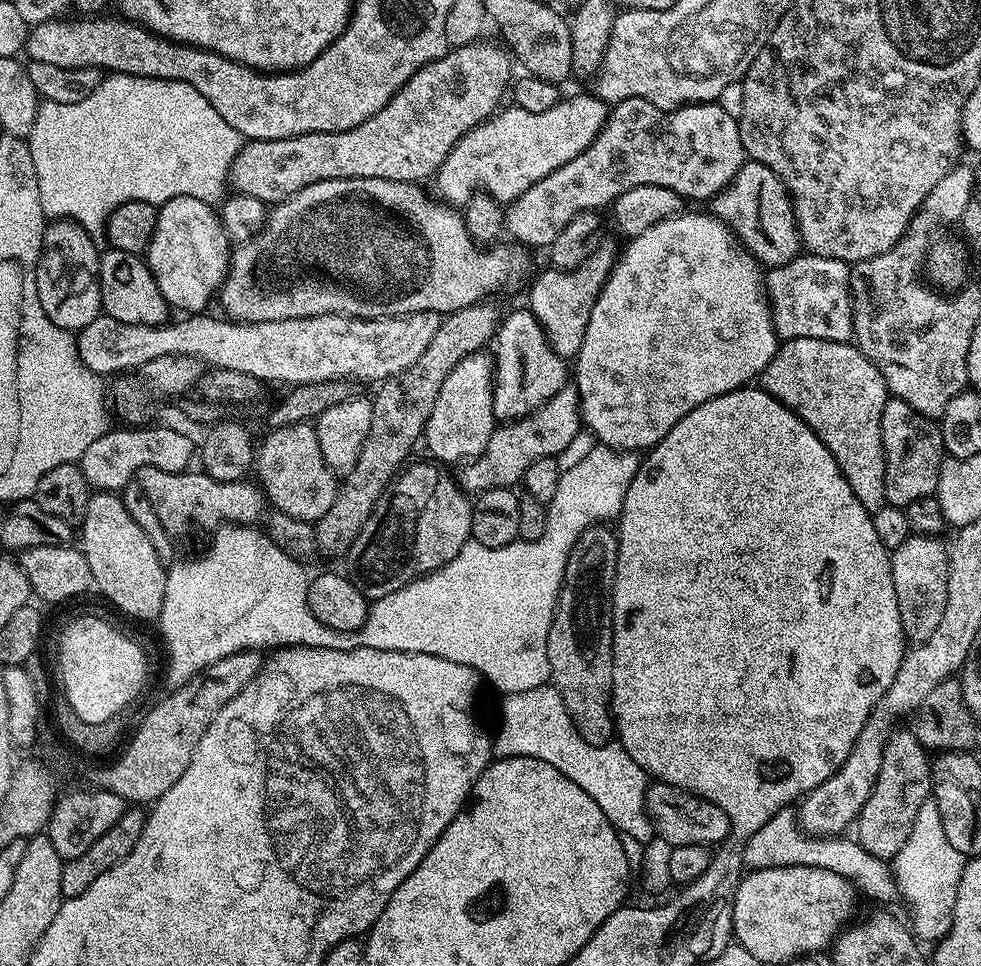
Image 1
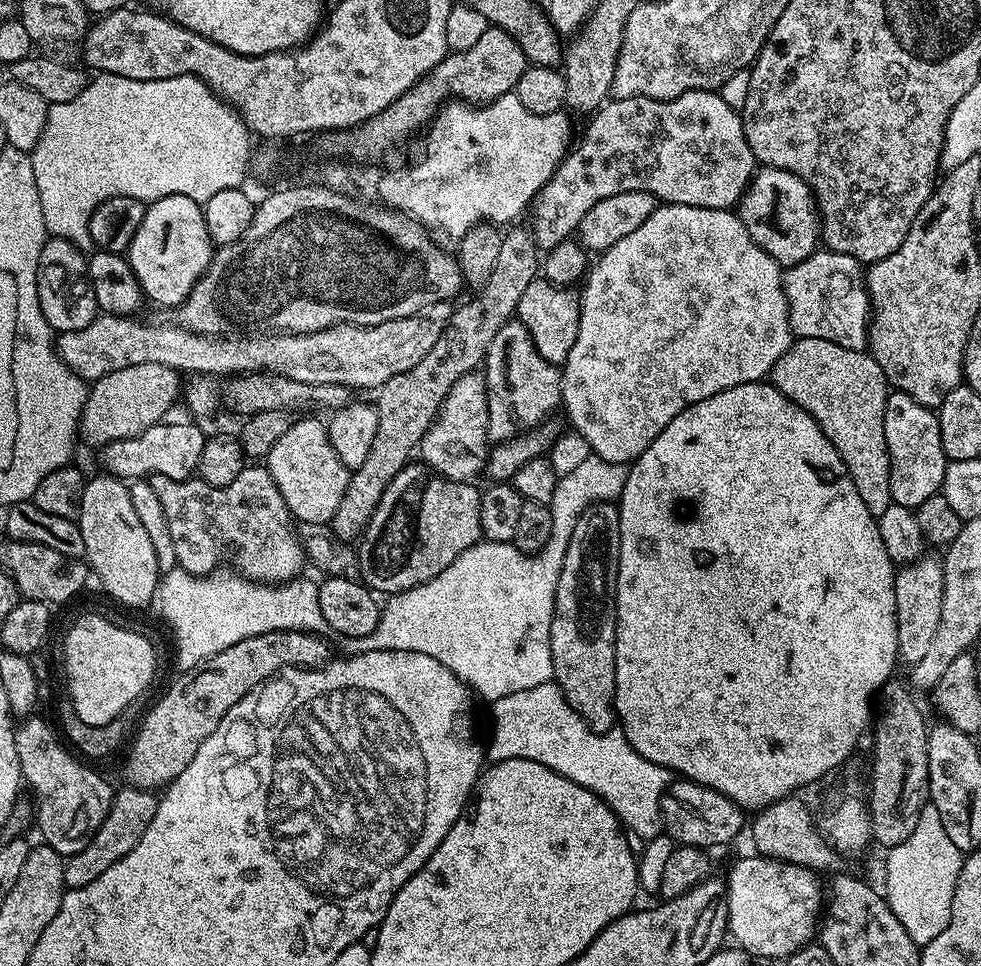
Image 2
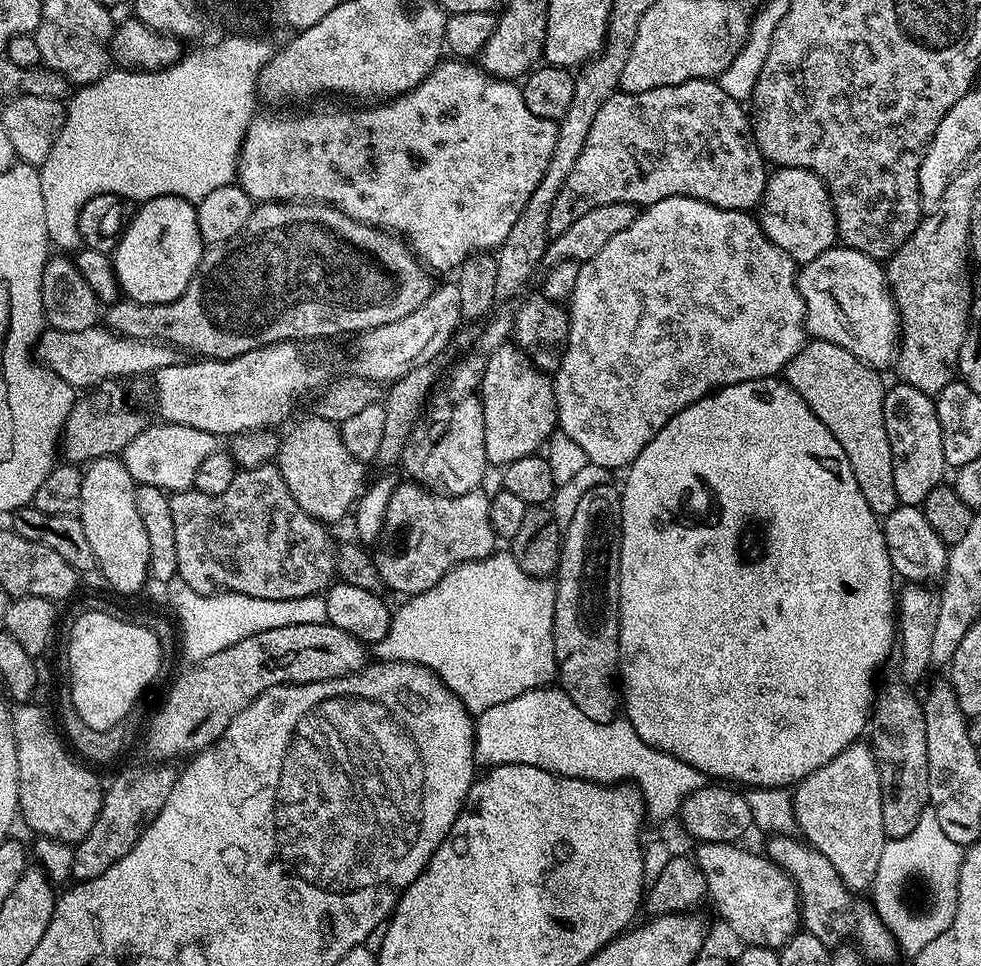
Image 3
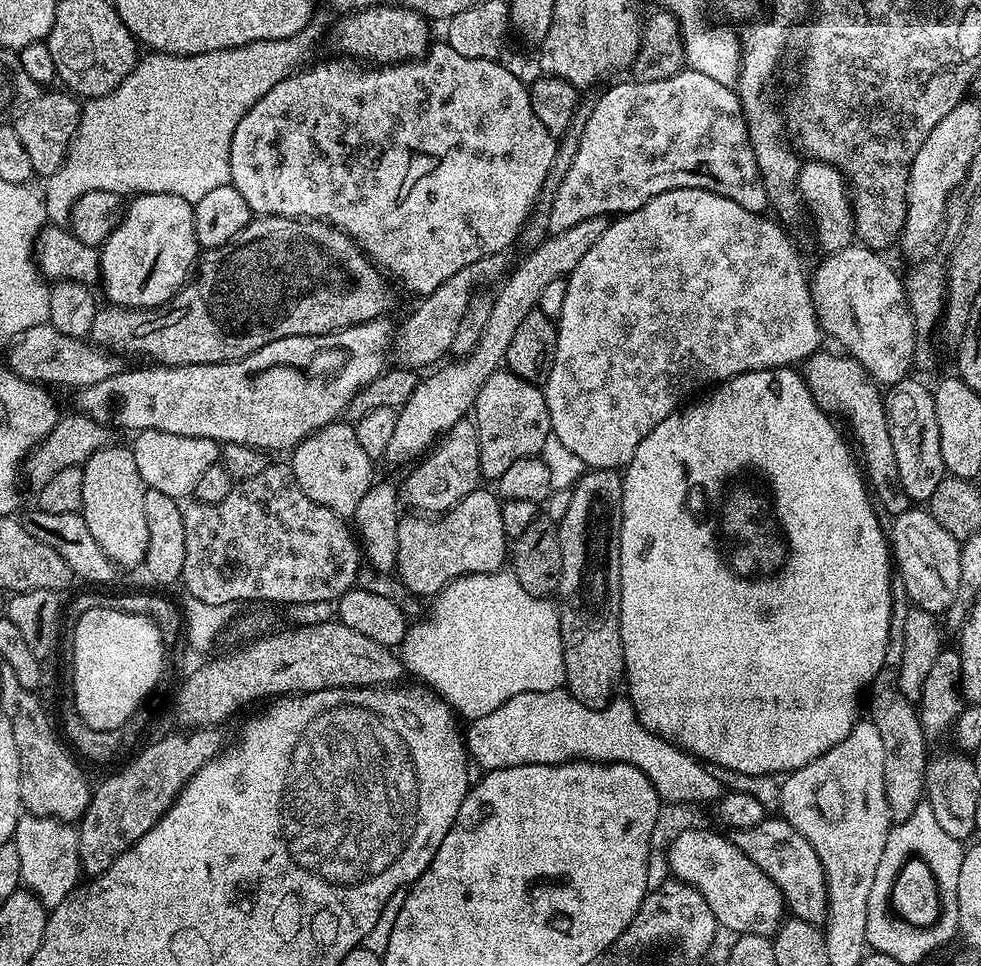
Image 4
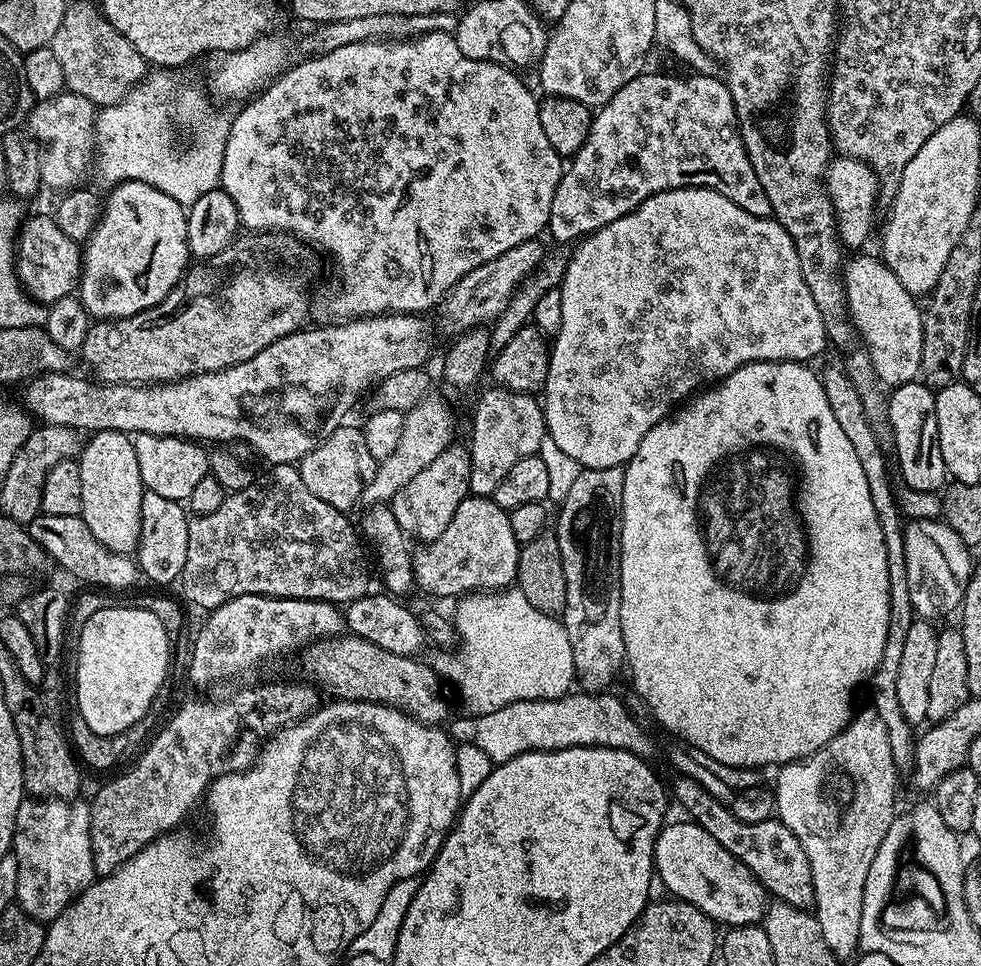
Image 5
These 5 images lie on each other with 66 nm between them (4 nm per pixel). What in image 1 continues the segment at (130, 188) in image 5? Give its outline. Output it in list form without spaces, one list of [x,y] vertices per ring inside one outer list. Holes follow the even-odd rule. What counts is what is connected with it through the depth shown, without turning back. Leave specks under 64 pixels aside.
[[[179,196],[159,205],[154,222],[154,234],[146,249],[146,263],[154,274],[154,282],[164,301],[173,309],[181,308],[184,314],[200,314],[208,304],[208,295],[217,291],[218,285],[228,267],[230,241],[220,228],[217,209],[209,201]]]

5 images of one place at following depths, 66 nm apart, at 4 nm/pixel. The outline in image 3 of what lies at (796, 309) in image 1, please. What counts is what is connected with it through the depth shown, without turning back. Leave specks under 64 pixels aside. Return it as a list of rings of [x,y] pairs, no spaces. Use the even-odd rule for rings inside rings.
[[[837,246],[818,254],[814,262],[803,265],[797,271],[796,285],[802,294],[804,326],[811,339],[834,342],[834,346],[850,350],[854,358],[872,365],[877,370],[884,370],[887,364],[889,367],[895,361],[900,346],[900,312],[892,300],[892,291],[888,288],[888,277],[881,261],[853,248]]]

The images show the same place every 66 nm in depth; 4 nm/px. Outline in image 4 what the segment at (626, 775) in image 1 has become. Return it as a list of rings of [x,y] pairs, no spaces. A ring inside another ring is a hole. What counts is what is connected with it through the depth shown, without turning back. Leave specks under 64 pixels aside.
[[[557,690],[555,692],[531,692],[530,694],[514,694],[514,698],[510,698],[510,702],[502,702],[502,706],[498,706],[498,710],[493,710],[491,714],[485,714],[484,717],[471,721],[466,728],[466,747],[473,765],[476,764],[480,770],[484,772],[493,772],[499,768],[509,768],[510,766],[522,766],[523,764],[563,764],[570,760],[594,760],[601,764],[629,764],[638,770],[642,770],[642,774],[646,774],[646,778],[650,778],[650,782],[654,786],[654,790],[659,794],[661,801],[667,802],[711,802],[717,801],[723,795],[723,784],[718,782],[711,769],[702,763],[697,757],[691,753],[680,749],[668,740],[662,739],[658,734],[654,734],[650,730],[646,730],[646,726],[642,726],[642,722],[638,718],[638,714],[634,710],[631,700],[627,698],[613,699],[604,705],[603,708],[591,708],[582,702],[578,702],[578,698],[574,698],[567,690]]]

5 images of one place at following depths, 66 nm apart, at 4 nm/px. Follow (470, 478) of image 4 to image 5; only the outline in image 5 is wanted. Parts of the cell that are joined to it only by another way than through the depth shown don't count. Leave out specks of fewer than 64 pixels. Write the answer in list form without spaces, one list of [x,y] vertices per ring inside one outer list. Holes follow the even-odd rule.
[[[459,442],[453,443],[442,455],[434,458],[434,462],[426,466],[426,470],[422,470],[413,481],[402,486],[398,494],[394,494],[390,507],[405,536],[413,541],[420,540],[419,542],[436,540],[438,534],[442,534],[442,530],[450,526],[450,518],[454,518],[458,506],[470,494],[469,482],[468,448]]]

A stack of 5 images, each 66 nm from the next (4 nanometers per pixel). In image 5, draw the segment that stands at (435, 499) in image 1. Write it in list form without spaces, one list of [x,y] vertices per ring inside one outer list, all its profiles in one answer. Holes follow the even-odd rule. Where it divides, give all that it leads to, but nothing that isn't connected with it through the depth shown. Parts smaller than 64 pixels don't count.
[[[471,494],[461,502],[454,518],[450,518],[450,526],[438,534],[436,540],[427,541],[420,553],[412,557],[413,578],[415,587],[429,598],[436,596],[467,596],[469,592],[487,592],[503,590],[516,584],[518,558],[522,545],[514,538],[514,530],[510,530],[509,509],[498,506],[495,499]]]

